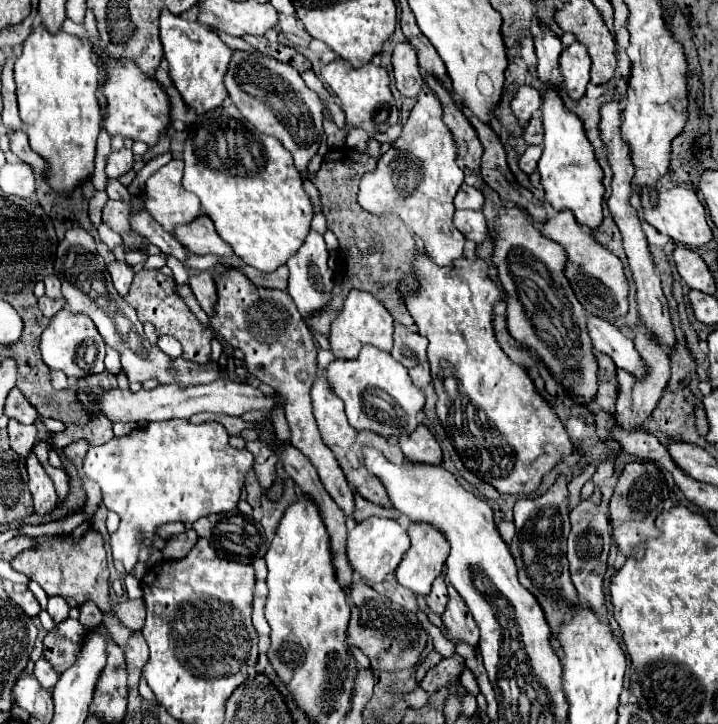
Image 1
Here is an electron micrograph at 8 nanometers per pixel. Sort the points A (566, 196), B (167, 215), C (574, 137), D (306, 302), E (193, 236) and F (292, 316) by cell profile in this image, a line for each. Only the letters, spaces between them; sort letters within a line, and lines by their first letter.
A C
B
D
E
F

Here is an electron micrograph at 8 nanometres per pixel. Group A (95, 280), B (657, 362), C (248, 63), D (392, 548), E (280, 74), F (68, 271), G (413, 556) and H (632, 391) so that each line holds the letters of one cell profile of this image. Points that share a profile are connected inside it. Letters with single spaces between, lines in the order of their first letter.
A F
B H
C E
D
G

